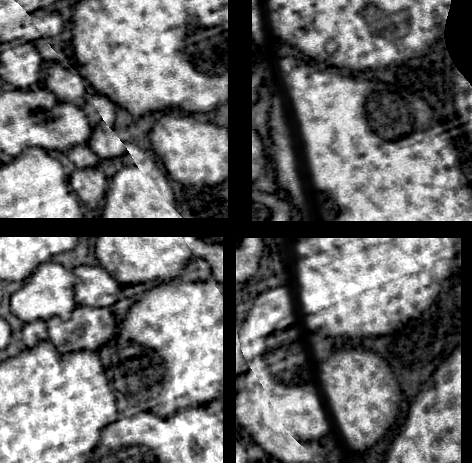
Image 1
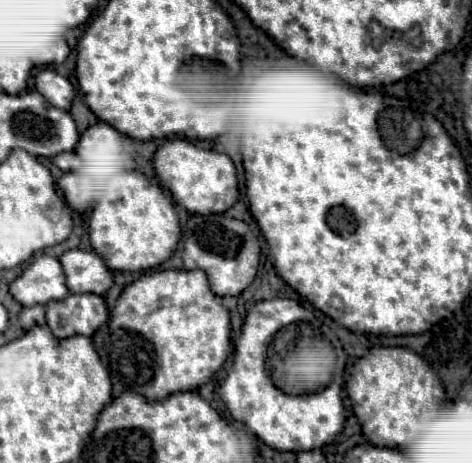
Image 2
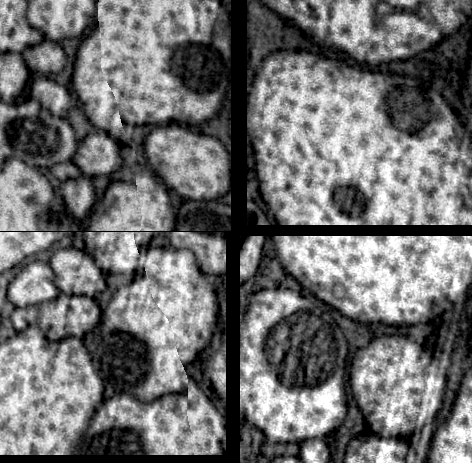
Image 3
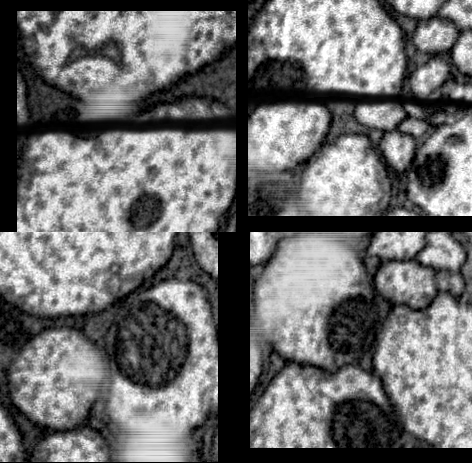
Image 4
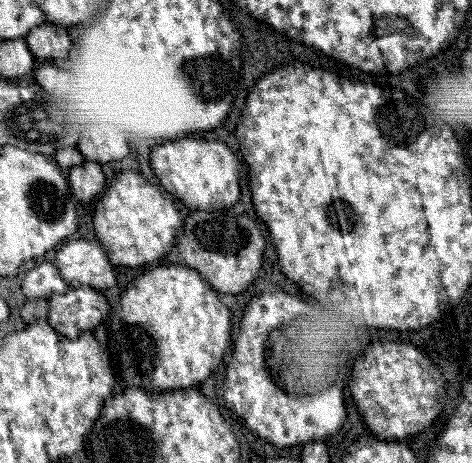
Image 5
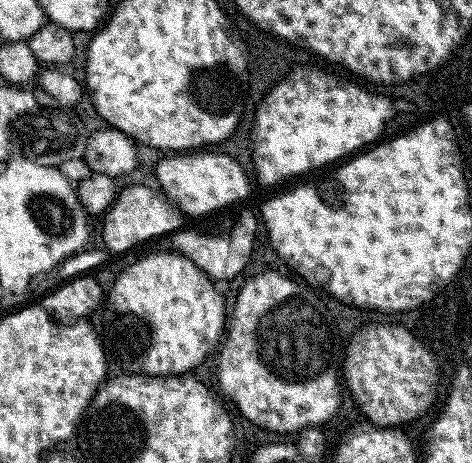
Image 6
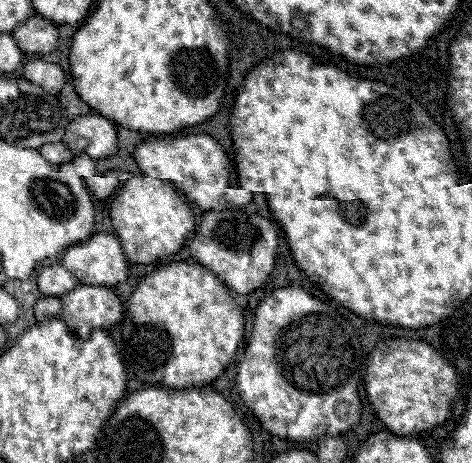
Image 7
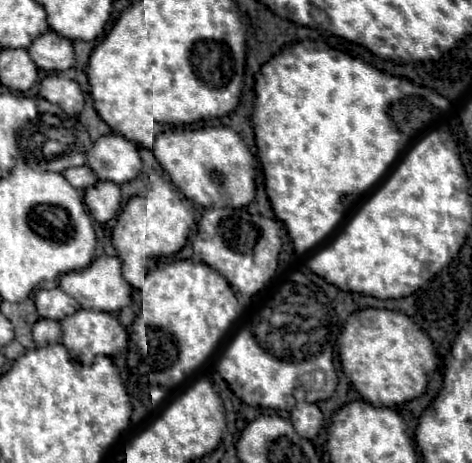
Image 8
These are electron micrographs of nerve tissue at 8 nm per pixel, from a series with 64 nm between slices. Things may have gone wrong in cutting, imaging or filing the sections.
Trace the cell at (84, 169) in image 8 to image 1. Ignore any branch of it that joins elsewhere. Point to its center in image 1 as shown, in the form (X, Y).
(82, 156)

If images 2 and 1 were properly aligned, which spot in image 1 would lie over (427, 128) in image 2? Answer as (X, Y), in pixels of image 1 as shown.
(417, 111)

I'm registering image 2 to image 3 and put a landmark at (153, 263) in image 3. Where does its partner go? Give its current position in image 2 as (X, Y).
(166, 283)

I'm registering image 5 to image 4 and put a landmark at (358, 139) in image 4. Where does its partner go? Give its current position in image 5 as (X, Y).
(123, 176)

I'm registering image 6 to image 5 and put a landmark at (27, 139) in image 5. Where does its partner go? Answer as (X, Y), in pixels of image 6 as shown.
(34, 152)

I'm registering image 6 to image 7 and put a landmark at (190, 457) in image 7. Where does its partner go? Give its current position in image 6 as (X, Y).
(171, 443)

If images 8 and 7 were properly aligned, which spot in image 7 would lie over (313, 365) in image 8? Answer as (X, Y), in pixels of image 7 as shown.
(339, 394)

